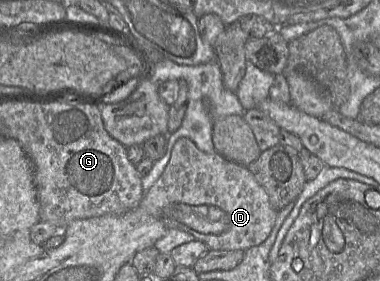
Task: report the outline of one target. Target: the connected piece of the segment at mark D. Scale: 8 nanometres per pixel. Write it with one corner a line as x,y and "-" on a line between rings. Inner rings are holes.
179,138
163,173
144,193
138,208
161,221
167,229
179,229
203,242
209,250
243,250
258,246
269,236
278,211
270,204
264,188
247,166
226,159
217,152
209,154
197,148
188,138

